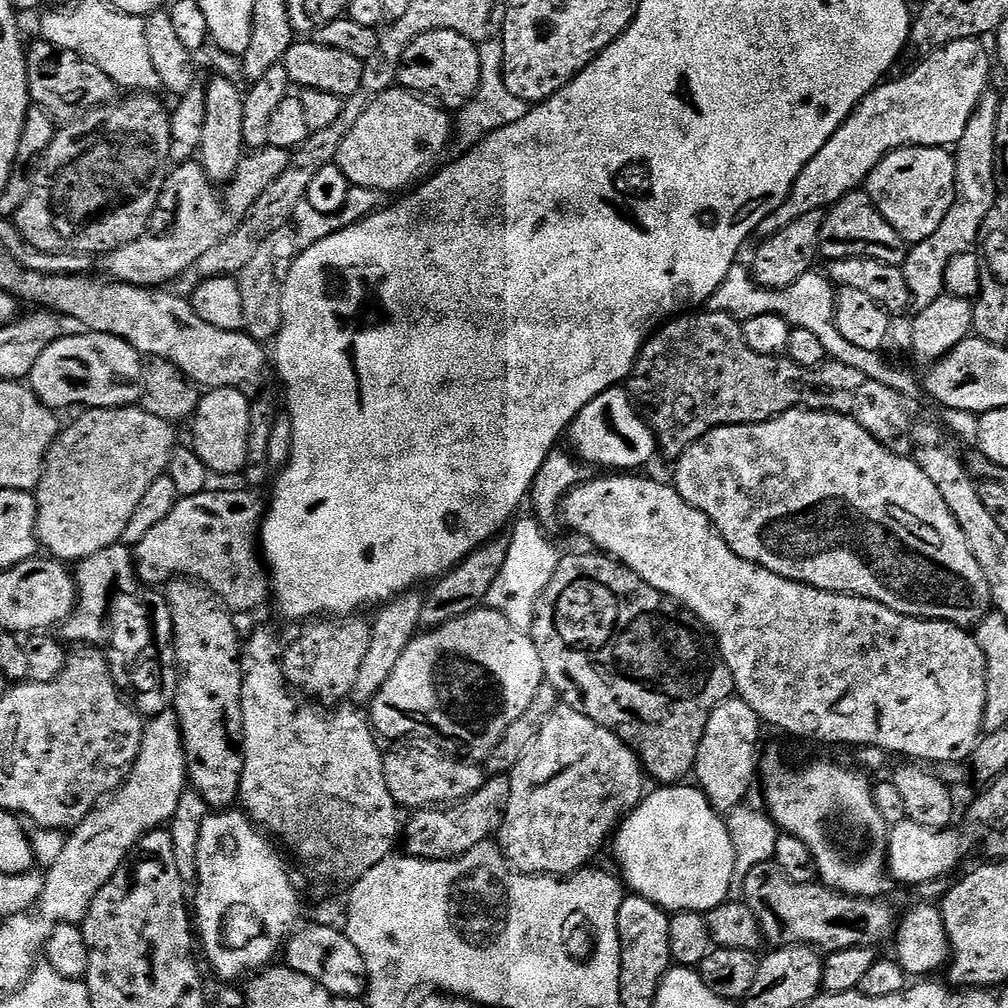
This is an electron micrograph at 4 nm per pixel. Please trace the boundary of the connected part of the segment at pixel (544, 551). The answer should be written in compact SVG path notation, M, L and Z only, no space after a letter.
M519 520L511 527L506 562L502 562L502 570L498 570L498 578L494 578L494 586L490 586L484 604L502 614L514 630L531 633L536 603L542 598L542 590L550 586L550 578L554 578L554 570L558 570L562 552L544 537L546 532L539 520Z

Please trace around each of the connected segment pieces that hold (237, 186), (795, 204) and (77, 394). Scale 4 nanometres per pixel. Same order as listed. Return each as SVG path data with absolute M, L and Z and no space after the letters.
M261 148L252 150L240 161L234 179L227 185L224 200L215 192L213 181L208 179L204 167L198 162L180 162L168 173L168 181L160 192L154 219L148 231L134 242L123 244L107 253L108 272L113 281L133 284L139 288L160 288L171 285L202 254L222 242L244 215L262 198L262 192L273 185L286 170L290 159L289 149Z
M979 39L950 42L945 48L938 48L923 57L913 72L897 80L889 79L877 84L866 94L866 98L862 98L846 122L842 122L826 146L822 146L822 150L806 162L786 202L782 202L774 214L760 223L756 236L773 236L806 214L831 208L846 194L857 191L867 181L874 166L878 166L878 162L894 150L910 146L946 149L955 146L962 138L966 122L970 122L978 102L990 88L988 75L992 72L992 64L994 68L994 60L989 49L987 52L980 44L983 43Z
M108 332L79 333L81 336L61 335L34 362L30 387L42 403L53 410L84 404L90 408L126 408L140 404L142 374L145 361L139 352L122 338Z

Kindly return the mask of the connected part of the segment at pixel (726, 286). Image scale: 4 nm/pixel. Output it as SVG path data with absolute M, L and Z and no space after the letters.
M743 263L733 264L730 274L722 278L722 286L714 290L714 294L706 301L707 311L725 312L736 317L743 322L750 318L758 318L758 314L778 314L786 318L793 328L805 328L815 334L822 346L826 346L829 357L835 363L854 366L854 370L862 370L866 378L874 378L874 382L882 382L882 386L890 386L890 390L897 390L904 398L908 398L917 404L923 403L926 393L921 381L911 376L904 368L899 368L896 364L891 364L884 357L883 351L858 350L858 346L850 346L842 334L838 334L836 325L836 293L834 287L827 275L818 274L819 271L813 270L807 272L798 282L794 282L788 288L761 288L755 280L752 279L752 273Z

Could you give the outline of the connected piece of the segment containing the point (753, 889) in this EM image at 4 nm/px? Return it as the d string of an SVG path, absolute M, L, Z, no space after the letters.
M775 862L759 864L746 874L744 879L743 903L758 918L760 935L765 941L772 943L773 949L792 948L795 944L809 945L821 953L850 950L851 948L871 948L893 939L898 923L898 912L888 905L884 898L861 898L858 896L843 896L841 892L833 892L819 882L799 884L791 880Z

